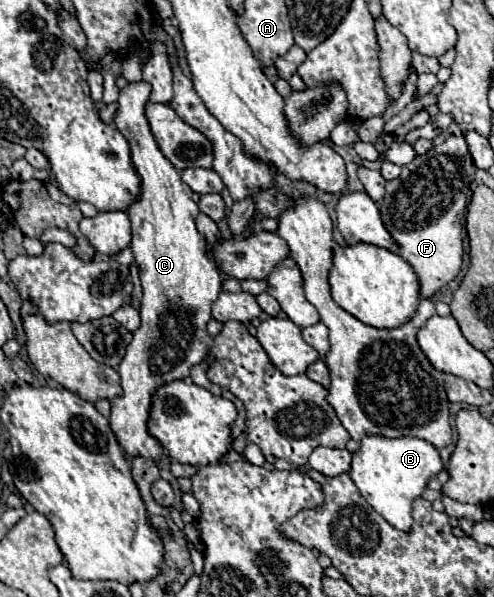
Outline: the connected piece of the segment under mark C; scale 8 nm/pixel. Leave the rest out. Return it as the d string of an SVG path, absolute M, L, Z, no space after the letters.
M146 81L128 83L120 91L120 109L114 117L116 129L130 143L132 165L142 181L136 205L128 207L128 217L132 221L130 249L142 283L142 301L138 309L142 325L134 333L128 353L118 367L124 395L112 401L110 427L126 455L158 463L164 451L146 431L150 397L162 383L188 377L190 367L204 359L212 343L206 323L212 317L210 307L220 295L222 277L214 261L206 257L206 239L194 225L200 211L192 201L192 191L180 181L180 173L160 153L154 135L150 133L150 125L144 115L148 97L150 85Z

